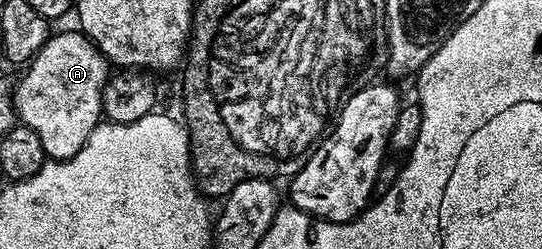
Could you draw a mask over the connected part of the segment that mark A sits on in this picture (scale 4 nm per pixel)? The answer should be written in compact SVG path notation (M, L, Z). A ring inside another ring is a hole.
M55 32L16 85L18 120L40 135L51 162L72 159L103 120L102 88L108 80L108 62L85 33L73 32Z

